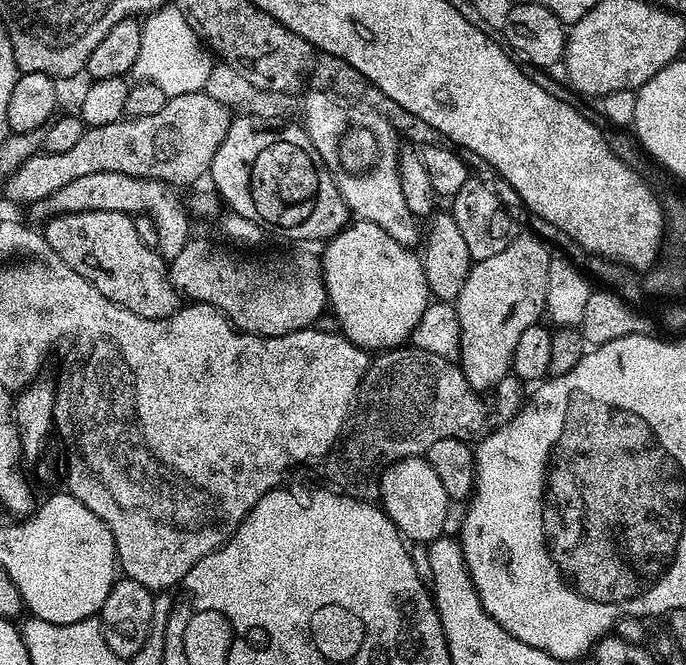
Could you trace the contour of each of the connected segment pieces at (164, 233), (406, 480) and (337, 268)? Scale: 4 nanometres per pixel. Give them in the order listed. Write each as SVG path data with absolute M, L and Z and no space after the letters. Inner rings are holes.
M86 174L74 182L67 183L60 190L54 190L44 200L31 205L30 212L36 216L63 216L65 212L93 212L94 210L109 211L110 206L128 206L124 204L144 204L151 227L154 229L154 244L165 261L171 262L182 254L182 246L186 246L193 235L188 225L189 211L176 201L176 196L169 185L161 180L143 180L126 174Z
M408 456L385 468L380 475L379 499L384 512L411 543L429 544L439 539L447 529L445 526L452 501L442 480L425 457Z
M361 219L349 223L337 236L327 241L323 248L324 288L328 292L331 315L335 316L342 335L350 343L365 350L401 347L411 337L430 303L423 259L417 253L415 256L409 245L394 242L394 238L390 238L382 226L374 226L374 222Z

